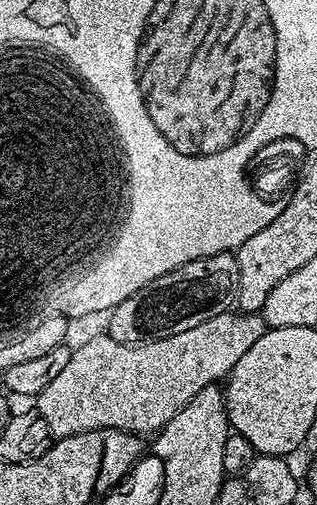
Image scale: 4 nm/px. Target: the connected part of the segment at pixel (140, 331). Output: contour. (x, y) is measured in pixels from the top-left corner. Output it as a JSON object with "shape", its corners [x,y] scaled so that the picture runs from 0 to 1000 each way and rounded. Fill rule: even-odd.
{"shape":[[[741,501],[599,515],[524,539],[524,547],[498,547],[498,554],[435,570],[435,578],[397,586],[397,594],[356,606],[356,626],[334,655],[338,667],[375,677],[464,677],[486,669],[587,657],[587,650],[612,650],[710,620],[729,608],[719,604],[744,598],[754,576],[757,533]]]}

